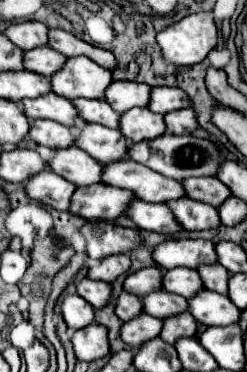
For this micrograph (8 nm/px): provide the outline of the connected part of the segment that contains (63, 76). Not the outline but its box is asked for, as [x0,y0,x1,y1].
[50,57,112,99]

